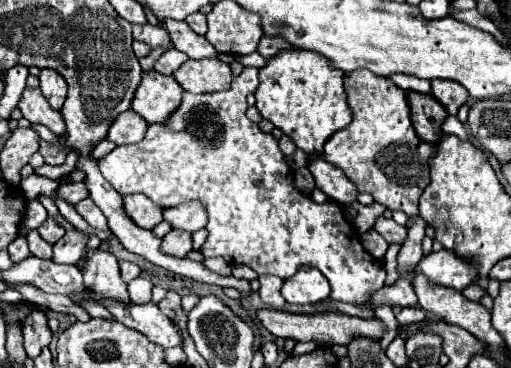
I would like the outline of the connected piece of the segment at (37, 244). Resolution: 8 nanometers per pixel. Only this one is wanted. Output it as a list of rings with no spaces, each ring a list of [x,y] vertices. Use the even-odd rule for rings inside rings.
[[[37,229],[29,230],[26,237],[29,250],[33,256],[44,260],[52,259],[52,245],[45,242],[45,240],[43,240],[41,236],[39,236]]]

